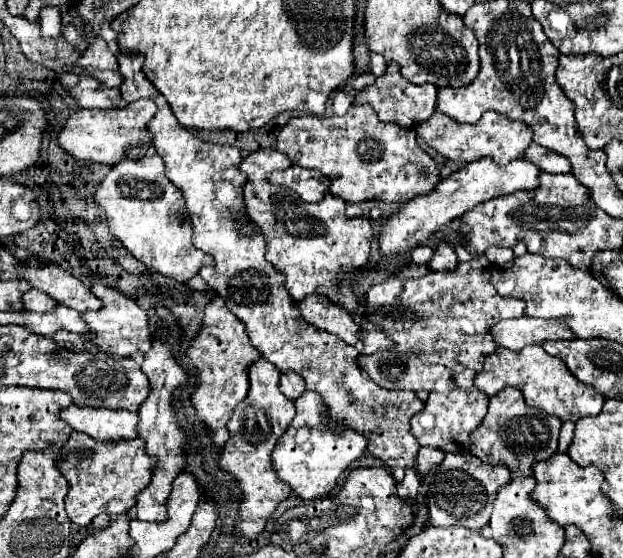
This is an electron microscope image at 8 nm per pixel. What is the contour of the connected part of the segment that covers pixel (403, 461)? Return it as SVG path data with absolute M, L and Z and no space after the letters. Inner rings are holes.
M119 56L119 72L123 84L119 86L125 102L149 98L157 104L157 114L149 122L153 146L165 162L167 178L183 192L187 214L193 226L195 248L213 256L213 266L203 266L199 276L225 300L227 308L245 324L251 344L263 358L273 362L281 372L293 370L305 380L307 390L321 394L329 418L343 422L351 430L359 430L367 438L367 454L381 460L393 474L395 482L403 480L407 466L415 466L419 442L411 434L409 420L425 404L411 390L383 390L357 366L357 348L335 338L327 330L319 330L305 322L293 308L291 296L283 286L283 276L267 262L267 240L259 226L245 216L243 186L247 176L237 170L241 152L233 146L219 146L201 142L193 132L181 128L157 88L141 72L143 58ZM237 210L239 214L231 214ZM249 226L253 234L241 234Z

